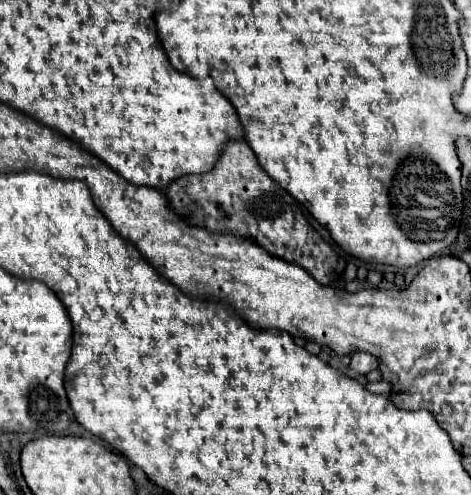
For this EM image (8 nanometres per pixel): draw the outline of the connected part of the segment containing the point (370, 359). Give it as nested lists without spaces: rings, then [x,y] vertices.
[[[354,352],[350,368],[356,370],[358,374],[368,374],[370,370],[378,368],[378,358],[372,356],[372,354],[368,354],[368,352]]]

